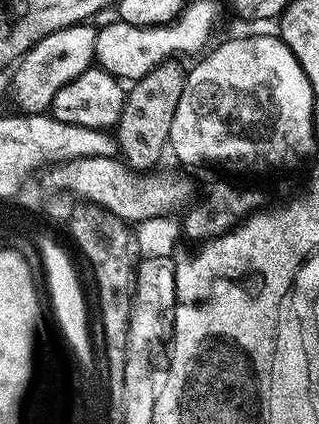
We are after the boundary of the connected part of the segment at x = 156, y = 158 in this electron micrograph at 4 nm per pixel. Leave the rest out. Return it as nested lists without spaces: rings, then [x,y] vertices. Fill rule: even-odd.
[[[173,60],[160,64],[155,70],[143,74],[143,78],[132,81],[125,93],[125,105],[115,125],[115,139],[120,159],[138,174],[153,170],[169,148],[171,122],[174,121],[187,73],[184,67],[181,69],[177,64],[180,63]]]

